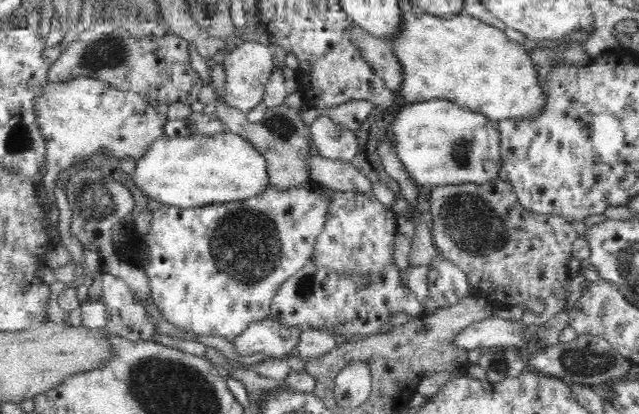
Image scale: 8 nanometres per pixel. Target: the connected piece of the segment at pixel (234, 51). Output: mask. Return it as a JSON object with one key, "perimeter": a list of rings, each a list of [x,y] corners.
{"perimeter":[[[244,41],[239,47],[232,47],[227,54],[217,60],[224,69],[225,85],[223,92],[223,104],[247,114],[264,102],[266,85],[269,74],[275,64],[274,55],[269,45],[263,45],[259,41]]]}

